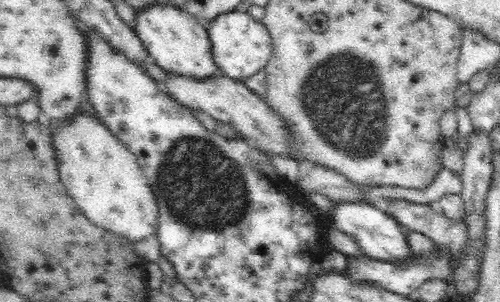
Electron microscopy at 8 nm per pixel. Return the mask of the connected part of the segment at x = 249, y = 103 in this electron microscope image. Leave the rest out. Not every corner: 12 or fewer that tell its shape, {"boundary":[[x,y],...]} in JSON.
{"boundary":[[166,72],[175,103],[234,127],[265,154],[287,156],[281,119],[219,72]]}

